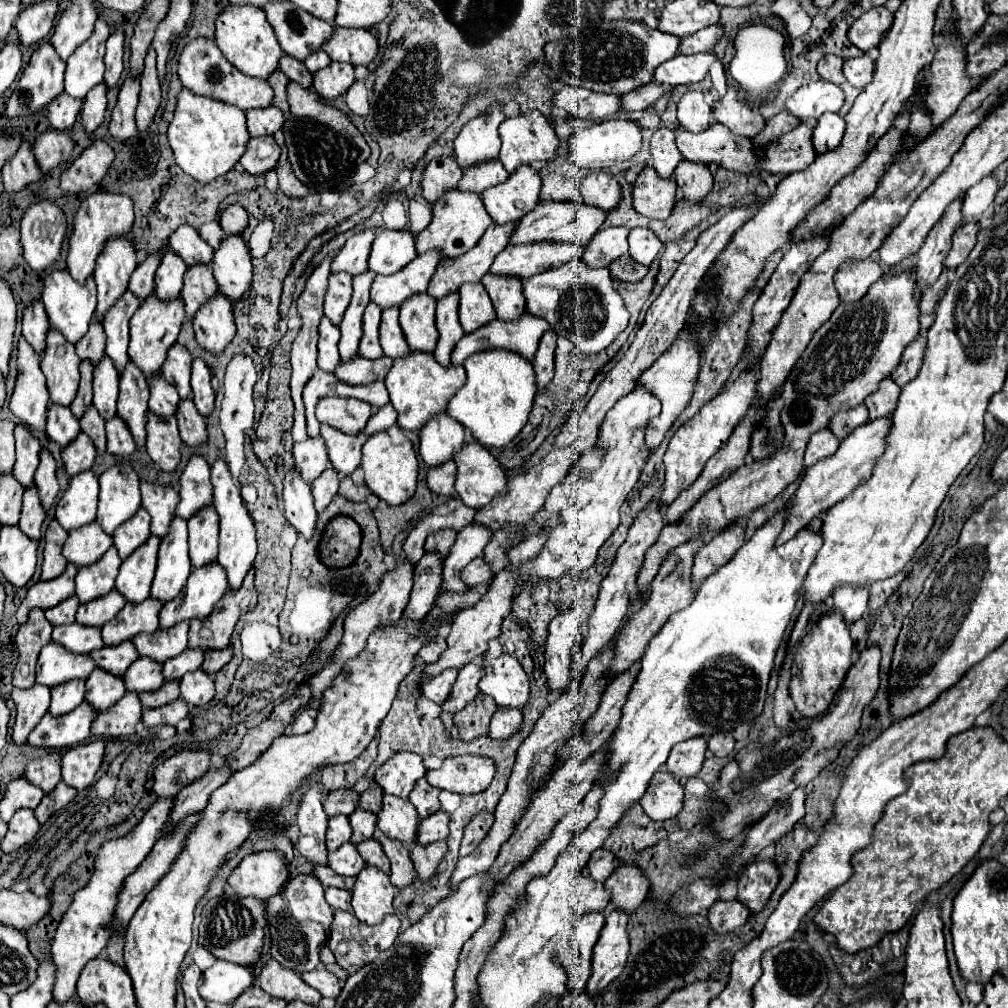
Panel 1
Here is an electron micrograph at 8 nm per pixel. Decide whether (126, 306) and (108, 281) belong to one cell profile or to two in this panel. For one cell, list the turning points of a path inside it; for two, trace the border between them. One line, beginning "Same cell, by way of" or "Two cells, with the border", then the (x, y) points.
Two cells, with the border (103, 323), (109, 309), (113, 308), (113, 305), (116, 305), (116, 302), (128, 291)

